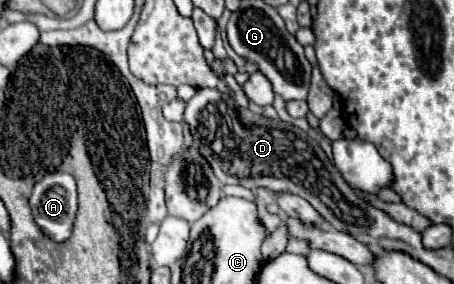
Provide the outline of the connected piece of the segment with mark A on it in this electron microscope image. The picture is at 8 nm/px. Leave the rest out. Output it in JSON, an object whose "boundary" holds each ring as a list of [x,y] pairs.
{"boundary":[[[69,173],[47,175],[47,185],[37,183],[29,197],[35,225],[55,243],[71,237],[77,213],[77,185]]]}

